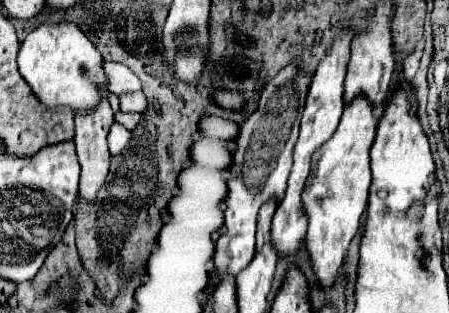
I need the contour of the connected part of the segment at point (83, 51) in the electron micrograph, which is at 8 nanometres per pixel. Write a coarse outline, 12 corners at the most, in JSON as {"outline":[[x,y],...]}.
{"outline":[[43,22],[19,48],[33,94],[91,112],[103,58],[75,22]]}

